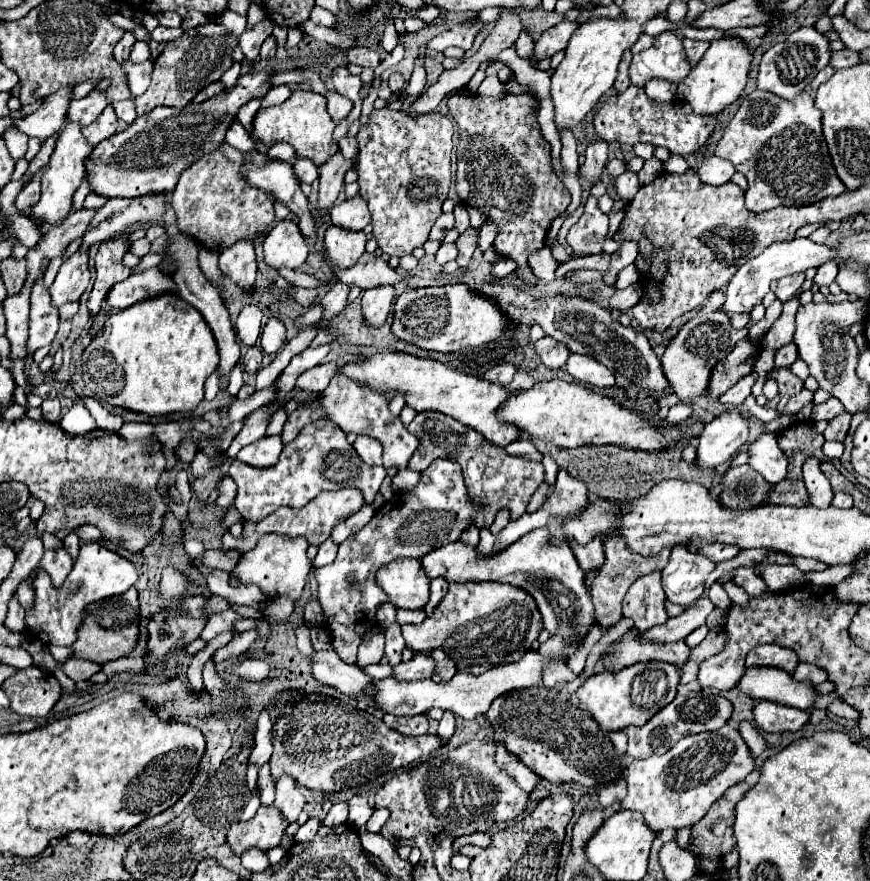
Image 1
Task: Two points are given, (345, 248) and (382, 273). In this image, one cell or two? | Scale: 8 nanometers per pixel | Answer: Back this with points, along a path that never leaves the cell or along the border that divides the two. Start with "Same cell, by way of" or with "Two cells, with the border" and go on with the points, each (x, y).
Two cells, with the border (328, 263), (336, 265), (338, 269), (347, 269), (353, 267), (360, 260), (360, 257), (365, 252)

